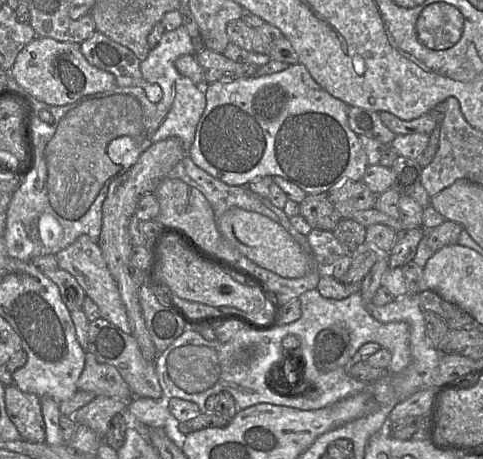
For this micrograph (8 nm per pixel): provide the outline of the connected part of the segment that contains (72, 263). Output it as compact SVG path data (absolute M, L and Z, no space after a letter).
M81 235L67 248L55 254L55 258L59 268L74 276L86 295L96 303L100 310L100 317L116 325L125 333L131 334L131 326L117 284L97 242L87 235Z

